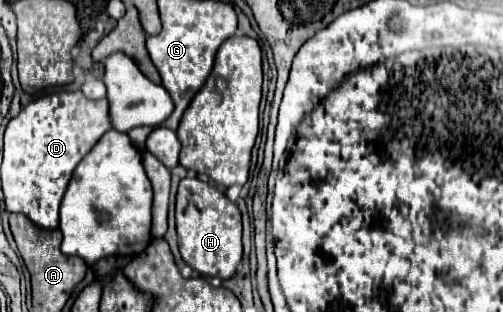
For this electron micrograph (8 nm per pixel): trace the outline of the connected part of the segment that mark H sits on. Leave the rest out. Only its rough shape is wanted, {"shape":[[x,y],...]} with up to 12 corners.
{"shape":[[182,179],[176,231],[200,275],[230,279],[242,259],[238,207]]}

